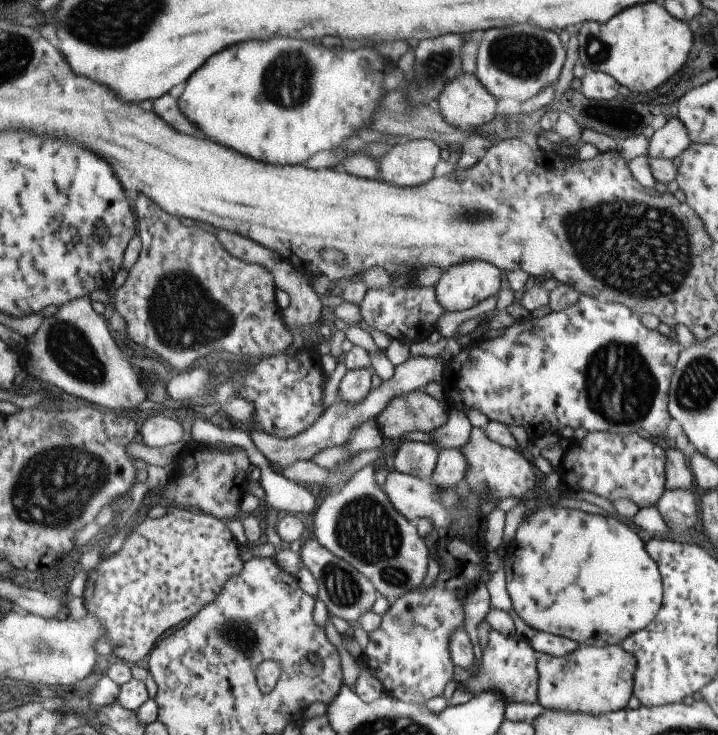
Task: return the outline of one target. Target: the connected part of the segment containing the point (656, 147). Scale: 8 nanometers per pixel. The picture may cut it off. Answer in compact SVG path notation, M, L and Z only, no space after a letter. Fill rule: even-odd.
M671 116L662 128L655 130L649 140L647 156L650 158L674 158L692 144L688 128L680 122L678 116Z

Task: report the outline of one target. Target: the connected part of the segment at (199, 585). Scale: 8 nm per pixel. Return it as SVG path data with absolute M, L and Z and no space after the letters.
M170 507L165 516L147 518L139 523L116 554L104 557L88 573L83 592L88 614L100 618L106 628L104 640L113 646L111 654L135 665L146 658L164 632L196 616L201 608L216 600L228 580L242 572L243 562L240 552L237 552L237 545L237 540L222 520L198 509Z

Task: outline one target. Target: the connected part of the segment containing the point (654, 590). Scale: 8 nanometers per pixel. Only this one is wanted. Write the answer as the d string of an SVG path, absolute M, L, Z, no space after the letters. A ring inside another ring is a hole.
M537 508L518 526L512 543L506 550L504 557L504 572L506 577L506 588L508 596L512 601L512 606L518 617L528 626L534 628L537 632L546 634L560 635L578 643L585 645L596 645L597 647L607 647L610 645L620 645L631 634L636 634L639 630L646 628L654 617L663 600L663 586L660 571L652 557L648 554L645 545L645 536L635 527L625 524L618 518L611 515L592 514L578 509L554 508Z

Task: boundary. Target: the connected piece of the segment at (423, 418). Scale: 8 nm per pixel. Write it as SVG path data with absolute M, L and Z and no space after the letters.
M414 390L410 394L402 394L402 396L392 400L375 420L382 437L397 440L404 434L410 434L416 430L428 433L444 426L444 422L448 420L448 414L446 414L445 403L438 402L424 390Z

